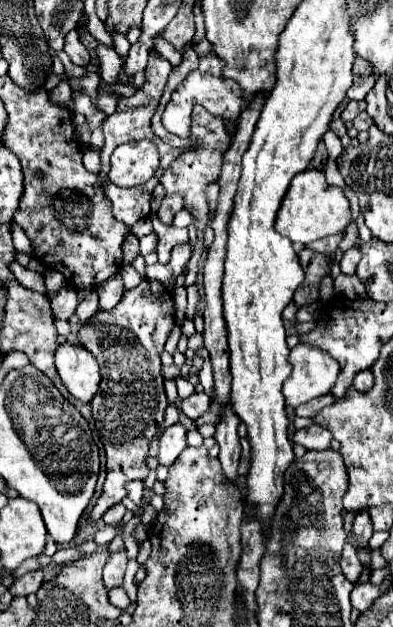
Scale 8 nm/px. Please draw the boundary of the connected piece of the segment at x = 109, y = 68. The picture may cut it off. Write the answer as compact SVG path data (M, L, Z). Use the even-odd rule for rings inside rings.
M103 43L97 45L97 53L101 57L101 79L103 79L103 83L107 83L107 85L115 83L119 77L119 71L121 71L121 57L117 55L117 51L113 47L103 45Z

